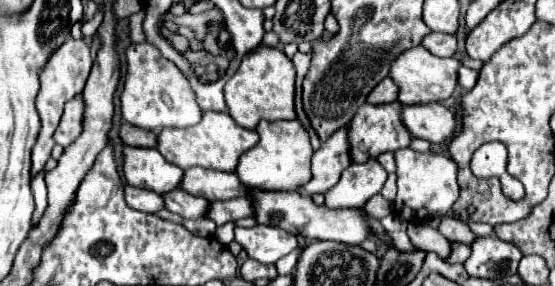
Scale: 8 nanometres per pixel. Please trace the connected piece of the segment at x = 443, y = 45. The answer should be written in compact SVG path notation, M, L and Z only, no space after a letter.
M430 33L422 39L422 47L438 57L452 57L456 51L456 37L450 33Z

